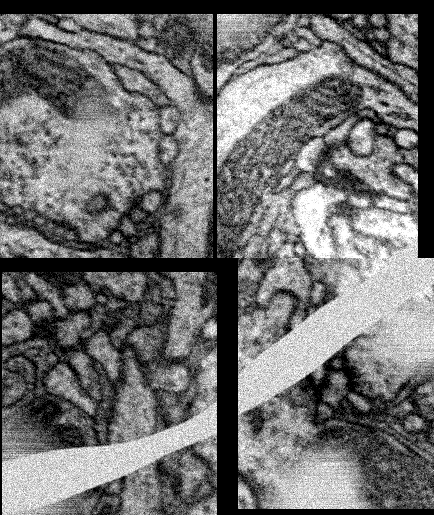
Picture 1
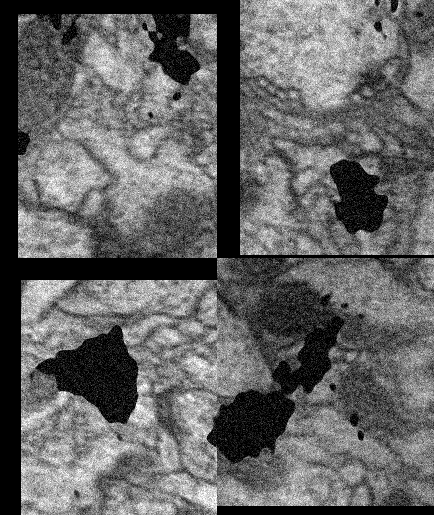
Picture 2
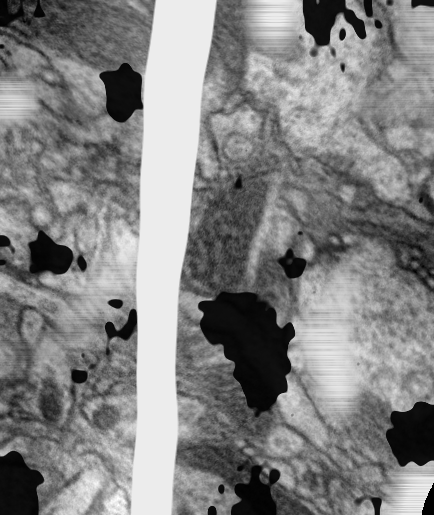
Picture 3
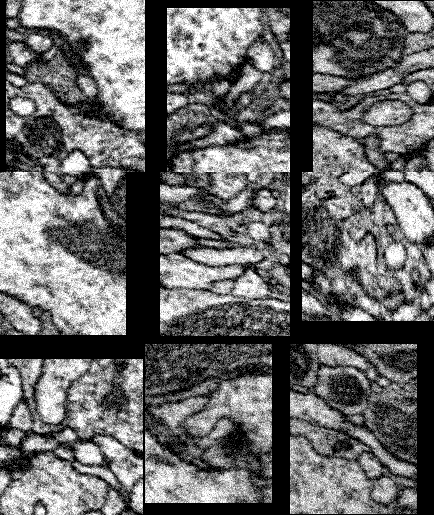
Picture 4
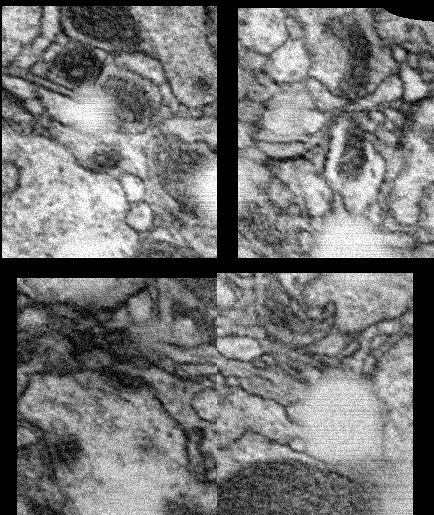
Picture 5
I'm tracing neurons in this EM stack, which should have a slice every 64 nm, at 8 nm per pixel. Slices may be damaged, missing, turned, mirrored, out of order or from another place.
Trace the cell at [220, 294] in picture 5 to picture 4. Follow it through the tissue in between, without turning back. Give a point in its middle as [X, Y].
[417, 17]

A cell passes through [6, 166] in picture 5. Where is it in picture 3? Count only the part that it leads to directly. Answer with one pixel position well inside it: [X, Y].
[420, 384]

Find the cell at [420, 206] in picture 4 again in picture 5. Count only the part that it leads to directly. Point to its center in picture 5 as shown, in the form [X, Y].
[299, 173]

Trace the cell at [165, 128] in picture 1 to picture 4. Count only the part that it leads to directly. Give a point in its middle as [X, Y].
[368, 462]

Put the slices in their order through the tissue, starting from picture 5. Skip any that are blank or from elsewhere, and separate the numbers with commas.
5, 4, 3, 2, 1

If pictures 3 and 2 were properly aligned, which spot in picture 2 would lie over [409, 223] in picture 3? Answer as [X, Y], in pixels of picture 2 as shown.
[297, 133]

